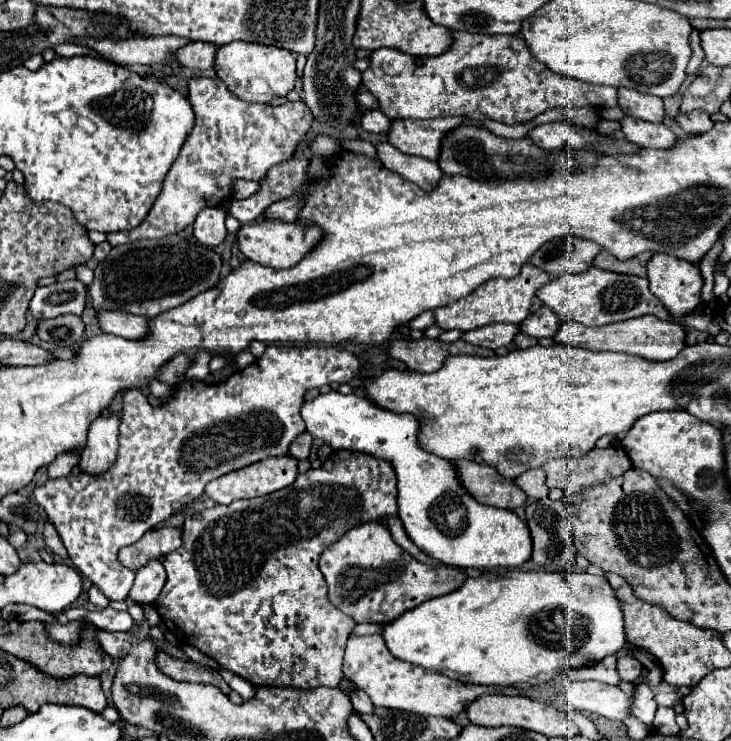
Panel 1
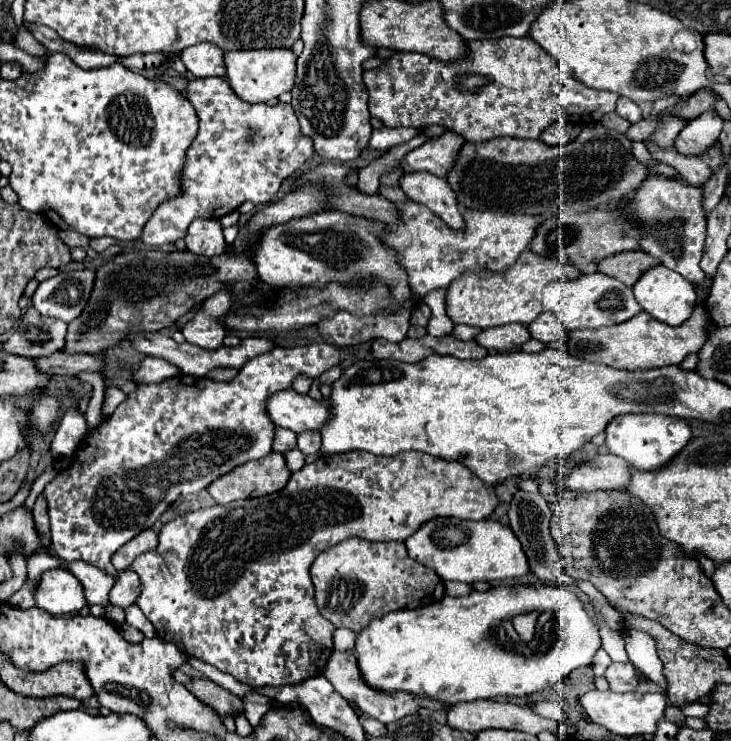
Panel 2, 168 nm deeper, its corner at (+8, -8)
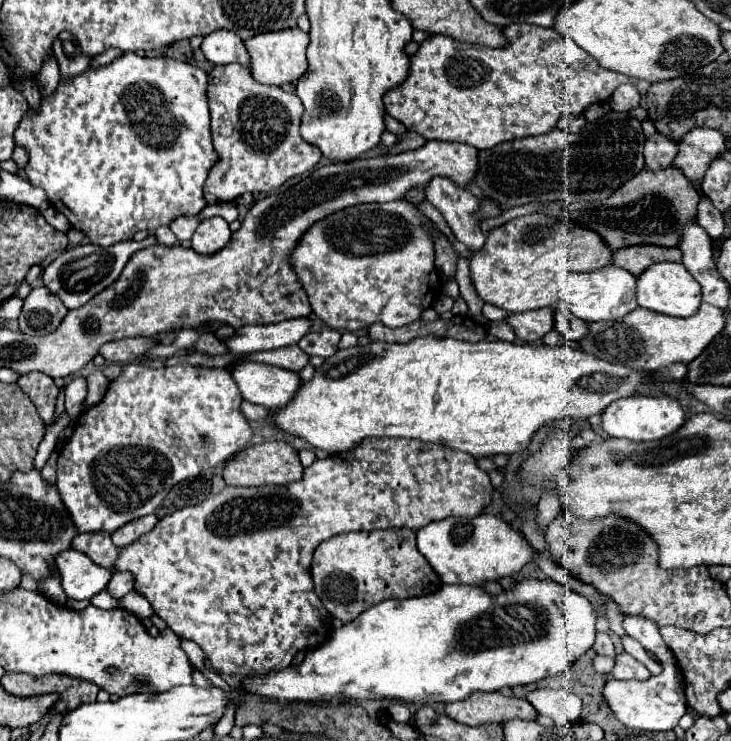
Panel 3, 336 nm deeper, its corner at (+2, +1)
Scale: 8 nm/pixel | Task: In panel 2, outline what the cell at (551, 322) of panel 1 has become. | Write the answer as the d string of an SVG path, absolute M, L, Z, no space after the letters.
M551 311L541 313L527 329L533 339L537 339L545 345L549 345L553 341L567 341L567 331L563 329L559 319Z

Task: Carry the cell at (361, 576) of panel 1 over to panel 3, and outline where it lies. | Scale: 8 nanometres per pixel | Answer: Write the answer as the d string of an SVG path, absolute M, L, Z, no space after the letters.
M409 528L337 534L317 546L311 562L311 576L315 594L327 612L341 622L355 620L381 600L433 594L441 586L439 576L417 550L415 532Z

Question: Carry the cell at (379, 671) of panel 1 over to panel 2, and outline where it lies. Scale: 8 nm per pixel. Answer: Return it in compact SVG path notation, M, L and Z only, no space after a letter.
M333 651L323 675L333 683L333 687L351 703L359 707L359 711L375 717L381 723L391 723L397 719L403 719L407 715L417 715L419 709L431 709L431 711L443 711L447 709L445 705L439 705L439 701L431 701L431 697L415 697L413 693L379 693L377 689L371 689L365 681L363 675L359 673L359 667L355 665L355 651Z

